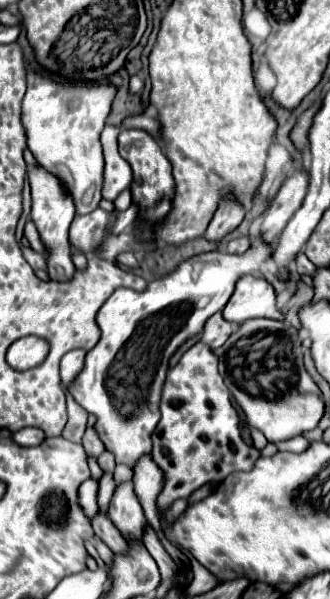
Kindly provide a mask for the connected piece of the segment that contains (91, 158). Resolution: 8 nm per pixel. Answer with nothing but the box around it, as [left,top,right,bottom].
[21,62,117,214]

